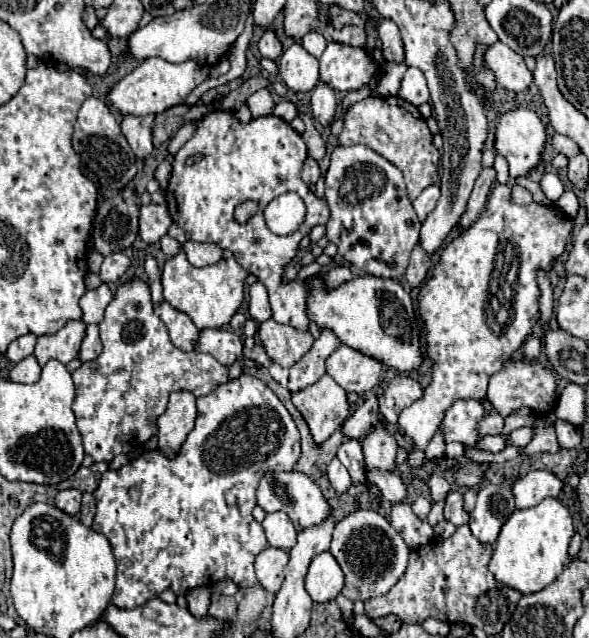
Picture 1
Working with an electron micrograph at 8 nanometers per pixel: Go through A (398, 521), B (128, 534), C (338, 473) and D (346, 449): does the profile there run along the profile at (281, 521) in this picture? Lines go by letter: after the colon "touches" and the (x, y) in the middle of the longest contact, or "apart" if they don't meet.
A: apart
B: touches (264, 534)
C: apart
D: apart

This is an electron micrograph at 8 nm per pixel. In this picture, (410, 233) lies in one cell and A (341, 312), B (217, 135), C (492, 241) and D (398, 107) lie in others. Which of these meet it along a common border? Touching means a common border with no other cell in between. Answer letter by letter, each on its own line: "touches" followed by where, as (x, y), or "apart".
A: touches (378, 276)
B: touches (329, 209)
C: apart
D: touches (386, 159)

